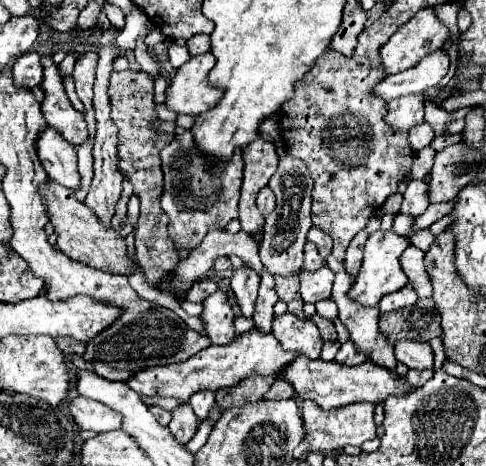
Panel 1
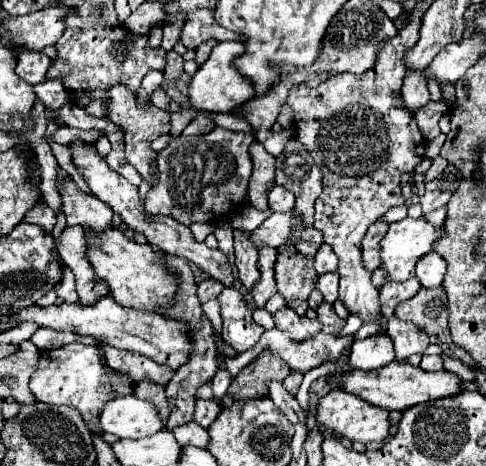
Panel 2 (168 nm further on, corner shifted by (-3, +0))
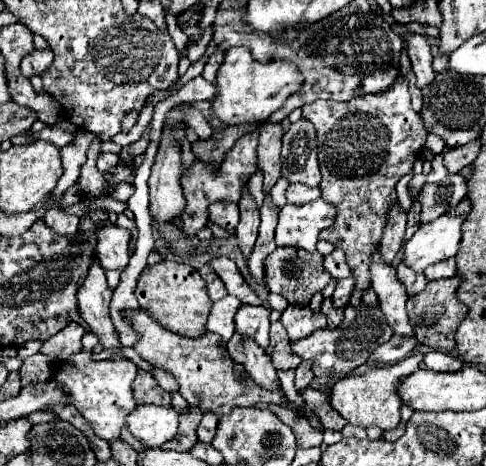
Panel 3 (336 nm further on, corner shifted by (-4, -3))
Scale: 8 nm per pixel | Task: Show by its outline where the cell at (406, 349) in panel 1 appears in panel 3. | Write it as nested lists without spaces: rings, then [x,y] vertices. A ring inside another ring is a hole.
[[[379,247],[375,249],[375,257],[371,257],[371,287],[379,297],[381,311],[387,317],[391,329],[399,335],[413,337],[413,329],[409,325],[409,317],[405,311],[407,291],[399,285],[399,277],[393,265],[383,265],[383,257],[379,257]]]

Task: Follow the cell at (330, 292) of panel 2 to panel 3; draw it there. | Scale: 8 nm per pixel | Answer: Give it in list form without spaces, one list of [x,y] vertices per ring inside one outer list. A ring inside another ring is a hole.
[[[347,277],[347,279],[339,279],[337,283],[337,289],[333,293],[333,301],[335,301],[335,307],[345,307],[351,299],[351,293],[355,289],[355,279],[353,277]]]

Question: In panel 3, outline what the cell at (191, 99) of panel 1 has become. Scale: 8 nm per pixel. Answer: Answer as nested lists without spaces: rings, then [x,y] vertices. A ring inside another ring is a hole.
[[[231,47],[225,53],[225,61],[219,67],[217,89],[219,95],[211,103],[213,111],[225,125],[241,125],[241,123],[265,123],[271,113],[283,107],[287,97],[297,93],[303,85],[303,75],[291,63],[271,57],[269,63],[259,63],[247,47]]]

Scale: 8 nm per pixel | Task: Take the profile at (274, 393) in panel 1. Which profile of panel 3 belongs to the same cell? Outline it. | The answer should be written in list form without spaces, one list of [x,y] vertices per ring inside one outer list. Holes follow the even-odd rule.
[[[301,361],[301,365],[297,367],[297,375],[295,375],[295,387],[297,389],[305,389],[309,387],[309,383],[313,381],[313,371],[311,371],[311,361]]]

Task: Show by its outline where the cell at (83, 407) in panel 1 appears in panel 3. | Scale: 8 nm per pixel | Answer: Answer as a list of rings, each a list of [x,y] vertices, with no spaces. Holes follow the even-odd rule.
[[[139,405],[127,417],[129,431],[147,447],[161,447],[171,441],[179,427],[179,413],[173,407]]]

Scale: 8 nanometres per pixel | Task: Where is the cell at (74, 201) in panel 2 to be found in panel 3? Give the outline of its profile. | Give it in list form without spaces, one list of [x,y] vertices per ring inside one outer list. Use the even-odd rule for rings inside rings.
[[[111,223],[101,225],[97,229],[97,251],[99,251],[99,265],[103,265],[105,271],[119,269],[123,271],[129,263],[129,239],[131,233],[125,229],[119,229]]]

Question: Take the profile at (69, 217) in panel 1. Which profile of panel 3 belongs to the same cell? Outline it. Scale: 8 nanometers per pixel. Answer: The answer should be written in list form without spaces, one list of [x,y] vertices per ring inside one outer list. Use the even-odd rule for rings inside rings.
[[[161,261],[153,267],[147,267],[137,283],[135,297],[139,299],[139,305],[149,311],[149,315],[171,329],[173,333],[181,337],[201,337],[207,331],[207,315],[213,307],[213,301],[209,299],[207,285],[197,269],[175,263],[175,261]]]

